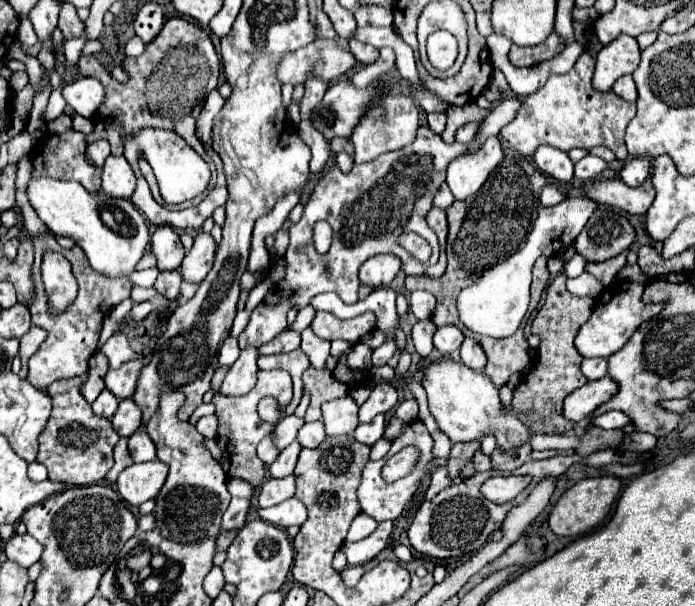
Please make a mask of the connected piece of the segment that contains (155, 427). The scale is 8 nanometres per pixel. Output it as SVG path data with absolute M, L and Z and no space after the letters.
M174 390L160 396L160 406L156 414L146 422L146 432L156 444L158 458L168 464L170 472L156 496L156 528L168 540L180 544L194 544L204 536L216 538L220 534L222 514L230 504L230 492L226 490L226 478L212 454L202 446L202 436L190 422L180 422L176 412L184 404L184 394Z

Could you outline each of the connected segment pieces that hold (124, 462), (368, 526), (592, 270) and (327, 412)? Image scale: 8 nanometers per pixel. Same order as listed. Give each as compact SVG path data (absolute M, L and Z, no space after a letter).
M120 438L118 444L116 444L116 448L114 448L114 466L112 466L112 470L108 472L106 480L108 480L108 482L116 482L118 474L120 474L126 466L130 466L130 464L132 464L132 456L130 456L130 452L128 452L126 438Z
M364 512L360 514L360 516L356 516L356 520L352 522L352 526L350 526L350 530L348 530L348 536L346 536L346 540L348 542L356 542L356 540L360 540L360 538L366 538L368 534L372 534L374 532L374 528L376 528L378 524L376 524L376 520L374 518L370 518L370 516L366 516Z
M626 252L612 258L612 260L606 260L602 264L586 264L586 269L594 278L601 281L605 287L608 287L624 264L626 264Z
M336 398L322 404L322 422L326 426L328 436L350 434L358 426L358 406L356 402L346 398Z

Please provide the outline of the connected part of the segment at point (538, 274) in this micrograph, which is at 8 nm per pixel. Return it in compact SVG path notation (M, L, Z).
M546 258L536 260L536 264L534 264L534 282L532 282L532 300L530 300L530 310L528 312L532 312L538 306L542 290L548 284L548 276L550 276L550 272L546 268Z

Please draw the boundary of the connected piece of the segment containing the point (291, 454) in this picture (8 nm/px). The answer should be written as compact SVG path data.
M292 442L290 446L286 446L286 448L280 452L280 456L270 464L270 474L272 474L274 478L284 478L284 476L292 474L300 450L302 450L302 446L300 446L298 442Z

